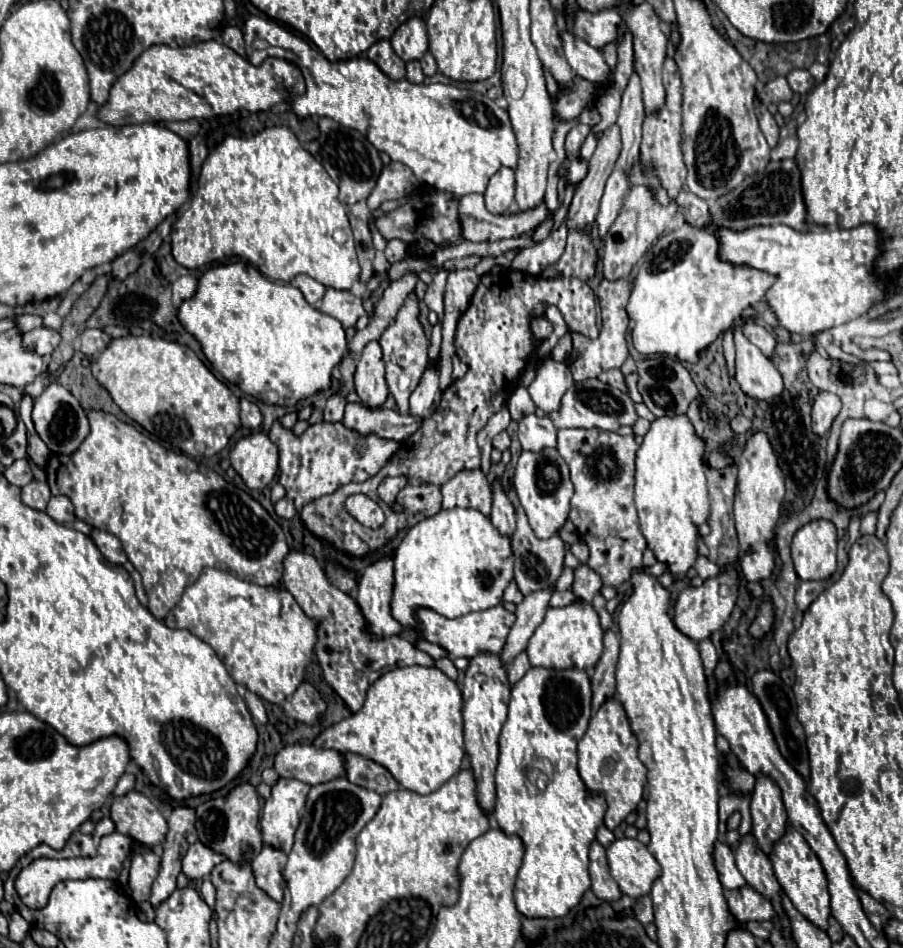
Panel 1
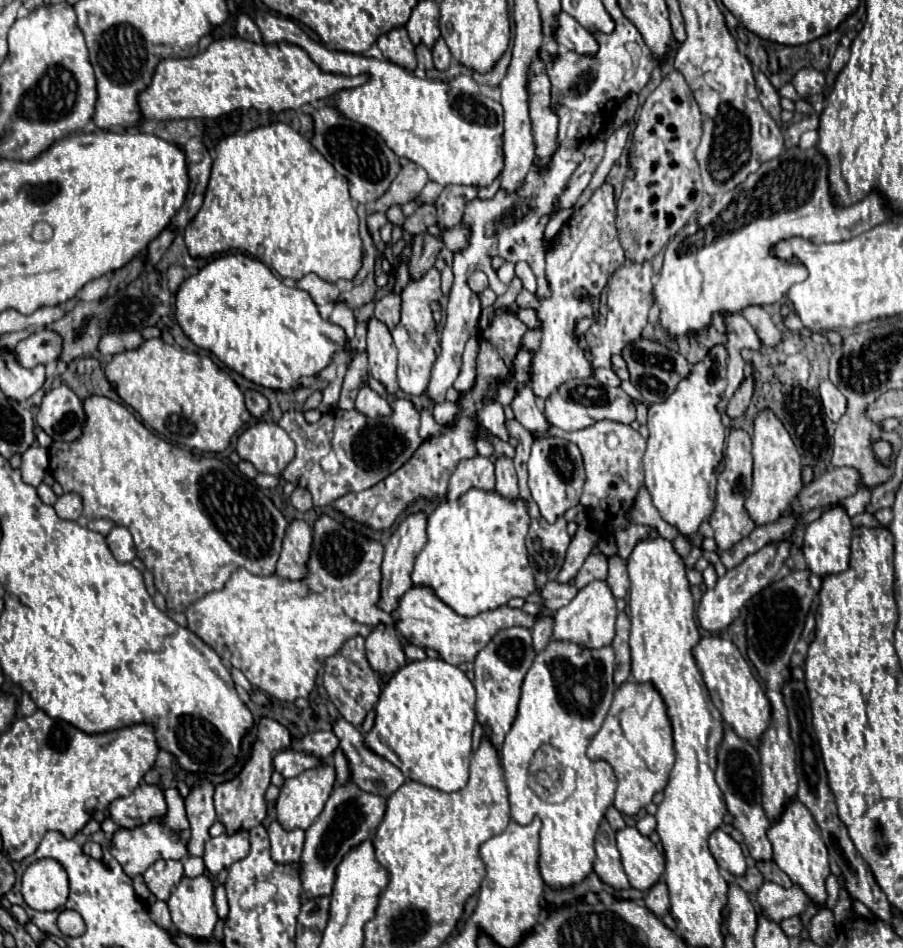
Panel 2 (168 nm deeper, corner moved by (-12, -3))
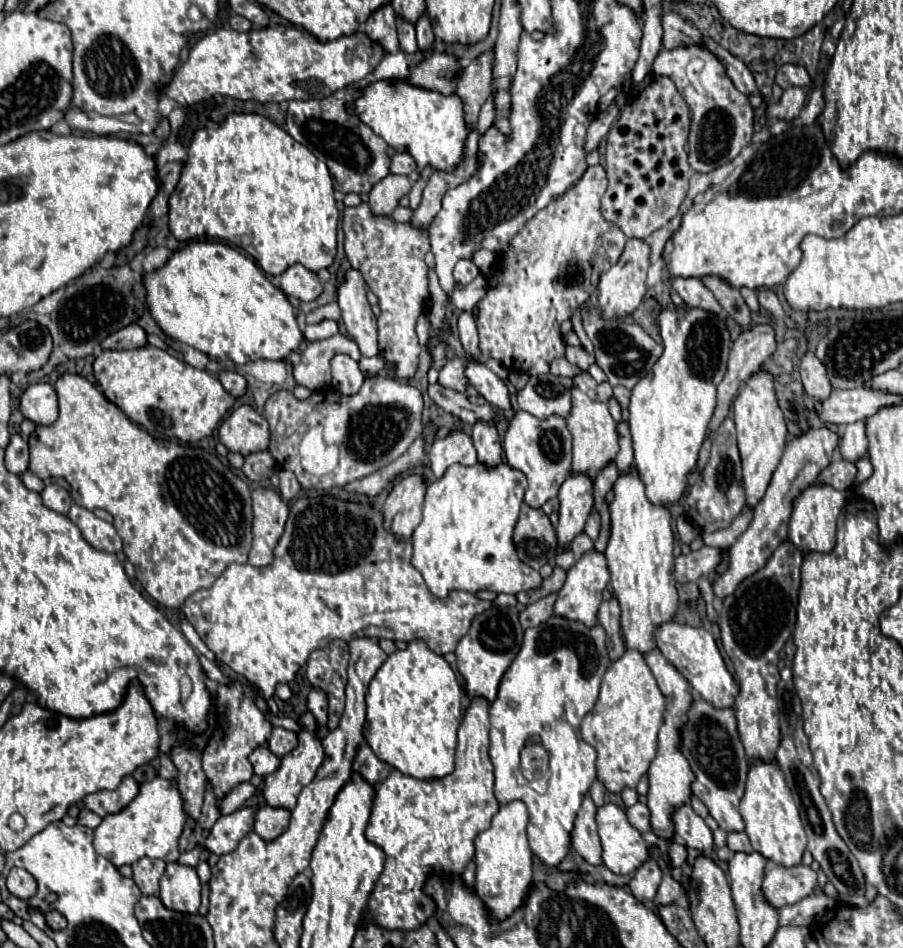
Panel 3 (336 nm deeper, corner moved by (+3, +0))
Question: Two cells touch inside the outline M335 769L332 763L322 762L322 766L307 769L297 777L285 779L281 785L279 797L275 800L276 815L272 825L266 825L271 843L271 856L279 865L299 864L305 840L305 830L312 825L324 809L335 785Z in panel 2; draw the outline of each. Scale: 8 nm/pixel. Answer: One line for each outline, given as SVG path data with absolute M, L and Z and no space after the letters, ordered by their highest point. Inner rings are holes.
M322 762L322 766L315 769L307 769L297 777L285 779L281 785L279 797L275 800L273 807L276 806L275 819L280 823L282 829L292 831L294 829L307 830L314 820L319 817L324 809L324 804L330 798L335 785L335 769L332 763Z
M274 818L272 825L266 825L271 843L271 856L279 865L299 864L305 840L305 830L286 831Z

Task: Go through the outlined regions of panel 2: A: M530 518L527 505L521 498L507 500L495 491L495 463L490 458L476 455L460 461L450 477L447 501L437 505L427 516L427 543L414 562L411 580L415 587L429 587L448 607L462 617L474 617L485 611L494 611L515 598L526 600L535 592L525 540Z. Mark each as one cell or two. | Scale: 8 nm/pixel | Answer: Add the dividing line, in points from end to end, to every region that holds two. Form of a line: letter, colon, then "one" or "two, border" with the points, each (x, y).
A: two, border (494, 491), (469, 488), (459, 497), (447, 500)

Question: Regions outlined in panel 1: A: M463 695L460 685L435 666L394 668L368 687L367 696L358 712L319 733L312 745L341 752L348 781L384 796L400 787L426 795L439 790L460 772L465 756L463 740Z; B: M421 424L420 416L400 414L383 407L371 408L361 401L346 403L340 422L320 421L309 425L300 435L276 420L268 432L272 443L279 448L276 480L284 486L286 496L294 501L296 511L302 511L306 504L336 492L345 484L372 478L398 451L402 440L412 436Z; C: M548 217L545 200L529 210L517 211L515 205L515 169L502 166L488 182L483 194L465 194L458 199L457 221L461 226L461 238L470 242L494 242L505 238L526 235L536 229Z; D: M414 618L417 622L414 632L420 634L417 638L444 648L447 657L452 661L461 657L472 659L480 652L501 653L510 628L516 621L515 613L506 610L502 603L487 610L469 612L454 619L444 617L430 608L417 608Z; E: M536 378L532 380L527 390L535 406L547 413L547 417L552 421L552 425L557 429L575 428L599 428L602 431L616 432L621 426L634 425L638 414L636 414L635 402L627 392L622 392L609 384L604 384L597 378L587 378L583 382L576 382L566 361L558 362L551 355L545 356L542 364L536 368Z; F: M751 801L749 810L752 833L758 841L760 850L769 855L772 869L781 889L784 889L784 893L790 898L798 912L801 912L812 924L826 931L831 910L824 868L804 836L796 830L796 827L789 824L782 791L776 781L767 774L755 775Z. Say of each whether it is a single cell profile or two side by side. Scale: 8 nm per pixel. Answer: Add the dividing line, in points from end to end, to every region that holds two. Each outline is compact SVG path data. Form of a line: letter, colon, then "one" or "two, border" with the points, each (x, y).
A: two, border (341, 753), (343, 751), (359, 753), (383, 765), (400, 786)
B: two, border (341, 420), (346, 426), (360, 433), (374, 433), (381, 437), (394, 438), (400, 442)
C: two, border (483, 194), (484, 205), (493, 213), (506, 214), (515, 210)
D: one
E: two, border (574, 381), (561, 396), (559, 405), (547, 413)
F: two, border (788, 822), (783, 834), (771, 847), (769, 854)

